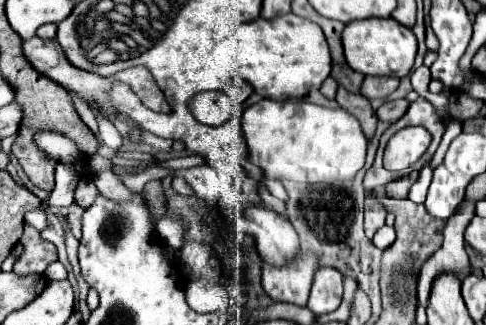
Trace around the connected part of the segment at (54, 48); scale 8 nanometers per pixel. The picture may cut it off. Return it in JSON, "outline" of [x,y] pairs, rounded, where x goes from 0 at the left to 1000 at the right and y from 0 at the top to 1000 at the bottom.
{"outline":[[[72,108],[68,120],[60,120],[60,126],[47,132],[47,163],[51,163],[56,188],[60,188],[80,225],[88,225],[93,237],[101,237],[101,243],[109,243],[113,255],[130,262],[134,274],[158,286],[167,305],[175,305],[175,311],[183,311],[183,317],[208,323],[208,329],[220,342],[224,360],[237,360],[237,354],[241,354],[241,342],[220,317],[220,292],[216,292],[220,274],[224,274],[224,262],[228,262],[228,243],[212,243],[212,237],[204,237],[204,231],[195,231],[195,225],[183,225],[183,218],[171,218],[171,212],[150,206],[150,200],[134,182],[134,163],[126,157],[126,138],[121,138],[113,120],[84,120],[84,114]]]}

